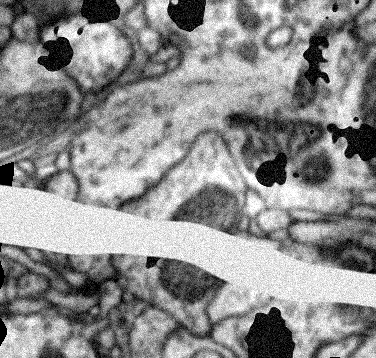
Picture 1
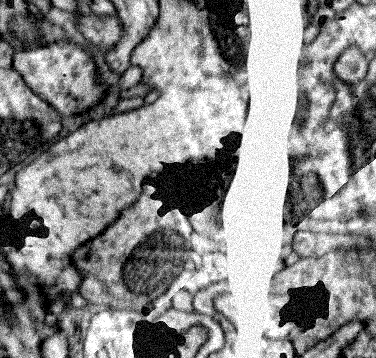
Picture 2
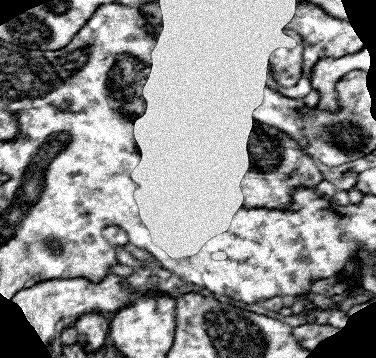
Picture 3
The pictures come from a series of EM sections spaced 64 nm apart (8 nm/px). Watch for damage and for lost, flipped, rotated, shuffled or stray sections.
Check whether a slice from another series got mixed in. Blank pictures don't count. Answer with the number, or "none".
none

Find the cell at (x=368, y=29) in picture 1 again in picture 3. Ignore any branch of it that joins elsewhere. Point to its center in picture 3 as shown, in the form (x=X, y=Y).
(x=1, y=123)

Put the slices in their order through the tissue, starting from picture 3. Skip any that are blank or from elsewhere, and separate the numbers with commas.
3, 2, 1

